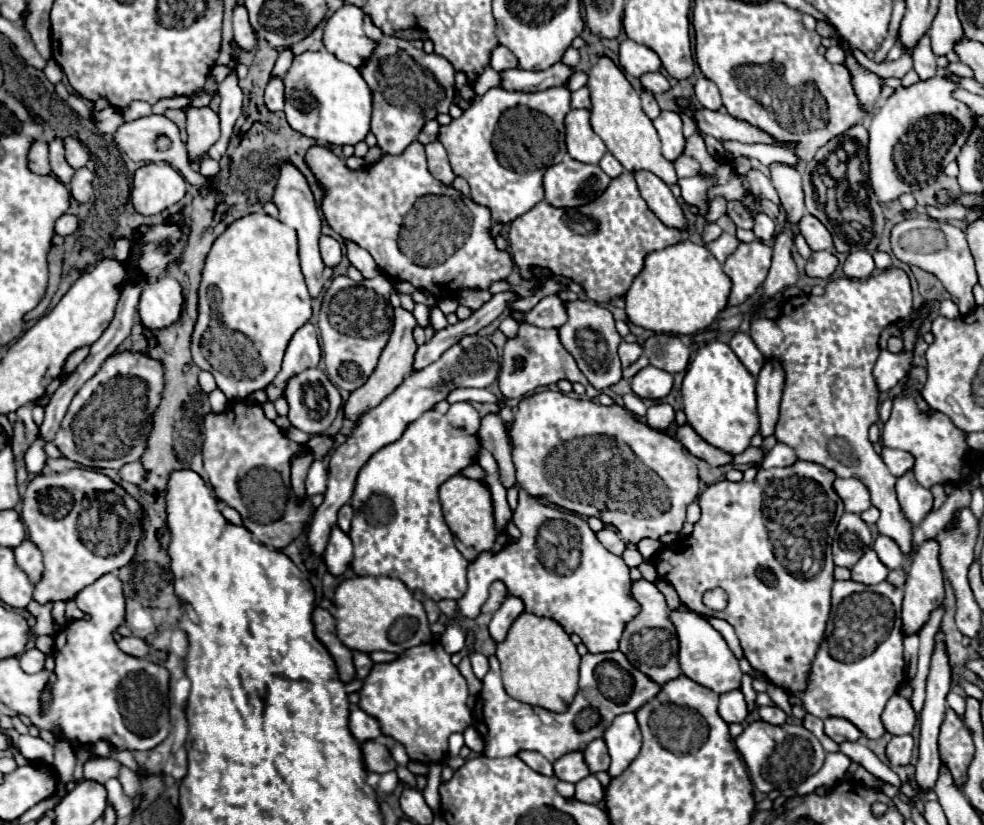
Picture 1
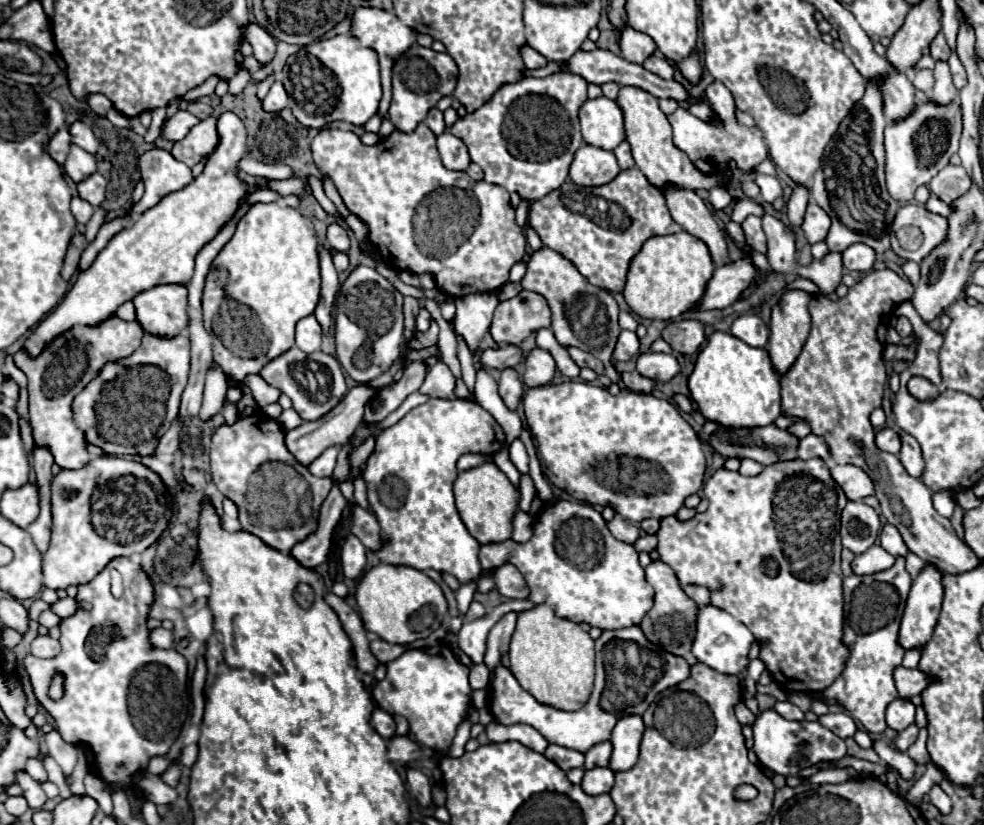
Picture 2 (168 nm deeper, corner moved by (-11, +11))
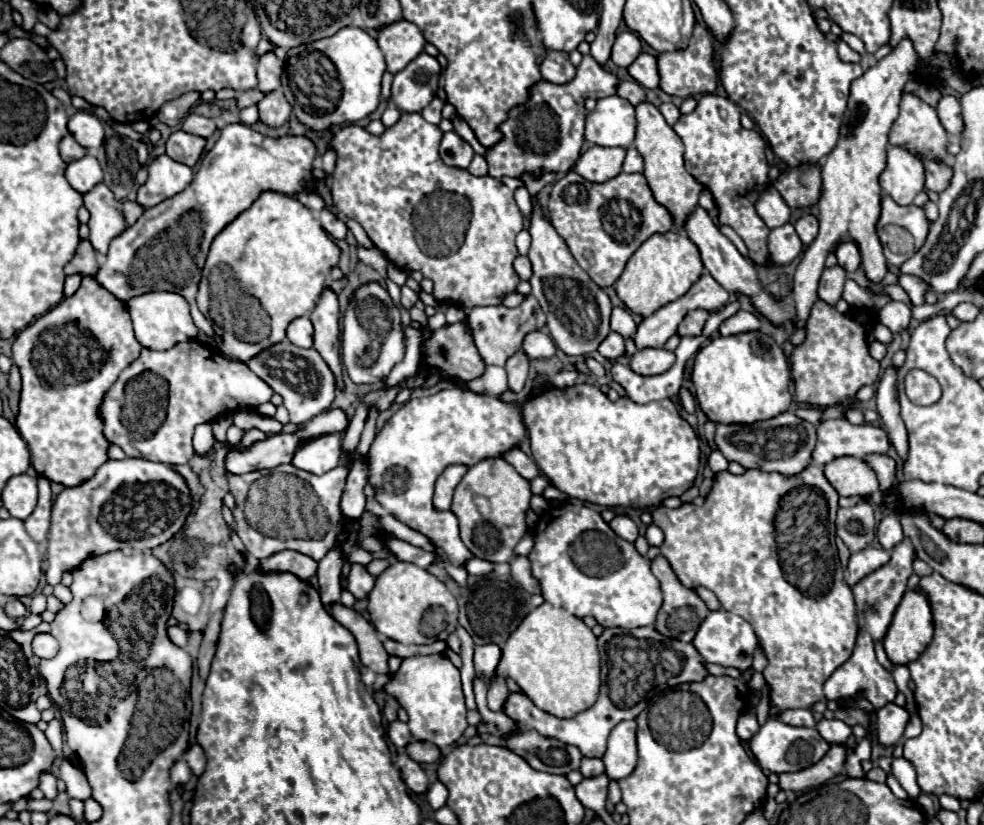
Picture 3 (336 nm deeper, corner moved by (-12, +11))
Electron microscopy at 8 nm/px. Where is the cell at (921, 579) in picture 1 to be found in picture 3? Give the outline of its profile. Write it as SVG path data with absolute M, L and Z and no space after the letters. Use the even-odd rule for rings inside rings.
M918 587L908 589L894 613L892 625L888 629L888 637L884 637L884 649L890 657L890 661L894 665L914 661L928 647L928 643L932 641L932 635L934 635L934 623L932 623L932 607L930 607L928 595L924 591L920 591Z

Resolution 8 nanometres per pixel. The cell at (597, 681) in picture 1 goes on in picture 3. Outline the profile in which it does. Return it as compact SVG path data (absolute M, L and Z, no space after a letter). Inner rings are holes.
M652 625L628 633L622 633L618 627L604 629L604 633L598 637L598 649L602 657L602 689L590 709L570 719L558 719L538 709L526 693L516 691L508 695L504 713L514 721L534 729L542 737L558 739L566 745L576 745L584 757L602 757L610 731L624 719L636 719L648 707L650 695L662 693L664 689L686 681L702 681L708 675L702 665L702 657L692 643L662 637Z

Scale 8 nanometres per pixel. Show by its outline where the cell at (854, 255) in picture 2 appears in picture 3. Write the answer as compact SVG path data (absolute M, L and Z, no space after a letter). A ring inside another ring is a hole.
M840 243L836 249L836 257L838 257L838 265L846 271L856 271L862 263L856 243Z

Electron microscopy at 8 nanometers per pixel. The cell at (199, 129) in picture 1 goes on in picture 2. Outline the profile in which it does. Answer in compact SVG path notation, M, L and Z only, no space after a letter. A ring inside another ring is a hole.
M209 117L199 125L195 125L183 141L175 141L171 155L177 161L183 161L185 165L193 167L195 163L209 157L215 147L217 147L217 121Z

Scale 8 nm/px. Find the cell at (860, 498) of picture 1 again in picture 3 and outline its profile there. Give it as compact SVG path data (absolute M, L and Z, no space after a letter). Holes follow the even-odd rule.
M838 457L824 465L826 479L840 493L840 497L850 495L872 495L878 491L878 479L868 469L868 463L856 457Z

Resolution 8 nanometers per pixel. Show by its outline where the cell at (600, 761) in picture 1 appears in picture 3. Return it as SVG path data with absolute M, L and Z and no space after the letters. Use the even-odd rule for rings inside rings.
M584 757L582 759L582 767L580 773L584 777L594 777L594 775L602 775L604 773L604 763L598 757Z

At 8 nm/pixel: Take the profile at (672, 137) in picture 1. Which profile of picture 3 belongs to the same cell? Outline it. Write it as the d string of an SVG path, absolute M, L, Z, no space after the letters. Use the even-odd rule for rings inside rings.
M714 93L702 95L692 113L680 115L674 131L684 143L686 169L714 195L714 201L720 209L720 223L730 225L742 237L754 263L766 263L766 237L770 229L754 209L758 195L768 187L766 141L762 133L756 129L744 129L738 107L728 97Z

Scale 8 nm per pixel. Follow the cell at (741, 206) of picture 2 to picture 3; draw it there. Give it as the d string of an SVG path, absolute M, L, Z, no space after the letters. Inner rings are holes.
M772 185L758 197L756 211L770 229L788 223L790 219L790 207L784 203L780 193Z

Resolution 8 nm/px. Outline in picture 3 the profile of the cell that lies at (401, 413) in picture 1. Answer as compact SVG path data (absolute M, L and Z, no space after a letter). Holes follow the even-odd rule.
M532 331L524 337L520 351L528 357L528 359L538 359L538 357L552 357L556 351L554 341L544 335L542 331Z

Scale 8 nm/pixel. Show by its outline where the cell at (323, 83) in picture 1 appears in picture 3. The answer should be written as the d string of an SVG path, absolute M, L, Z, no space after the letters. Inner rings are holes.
M344 27L332 37L294 47L286 55L282 93L302 125L324 131L332 125L368 117L380 103L380 81L384 71L386 63L376 39L360 27Z

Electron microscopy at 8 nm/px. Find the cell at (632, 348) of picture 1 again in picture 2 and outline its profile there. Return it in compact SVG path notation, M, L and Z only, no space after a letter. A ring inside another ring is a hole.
M621 331L619 341L615 345L615 359L629 361L633 355L639 353L639 339L633 331Z

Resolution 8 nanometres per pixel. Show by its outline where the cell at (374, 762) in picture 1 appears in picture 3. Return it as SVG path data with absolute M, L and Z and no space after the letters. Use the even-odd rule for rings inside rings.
M410 741L404 747L406 755L418 763L434 763L440 759L440 749L436 749L436 745L428 743L428 741Z

